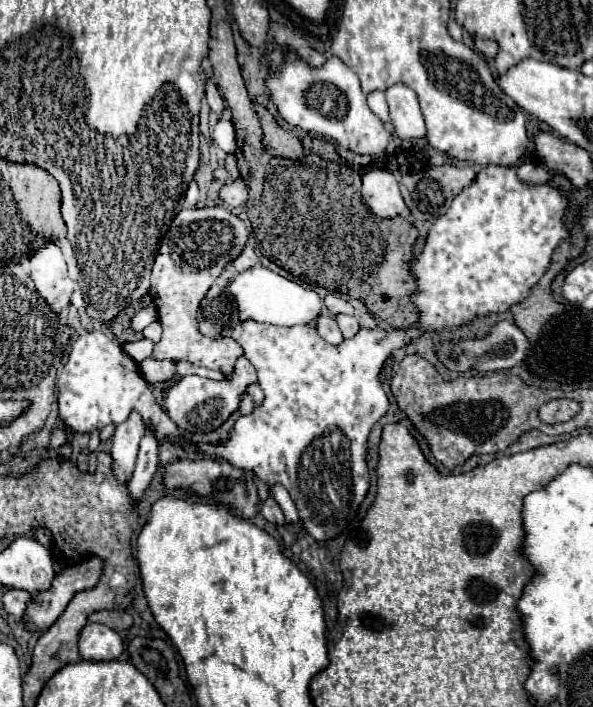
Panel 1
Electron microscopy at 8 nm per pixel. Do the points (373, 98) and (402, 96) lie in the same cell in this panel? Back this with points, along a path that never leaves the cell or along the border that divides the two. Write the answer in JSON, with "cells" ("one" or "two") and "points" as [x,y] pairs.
{"cells":"two","points":[[385,92],[386,100],[388,103],[389,115],[391,118],[389,126]]}

